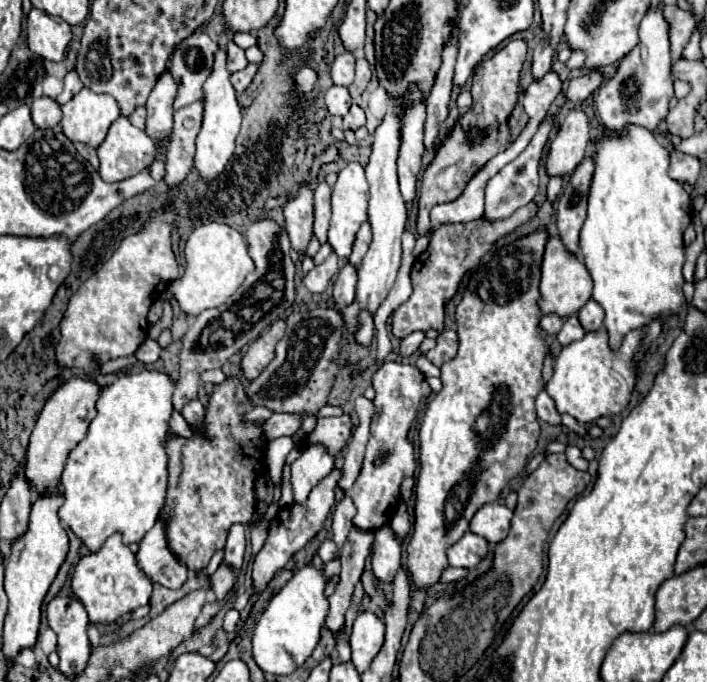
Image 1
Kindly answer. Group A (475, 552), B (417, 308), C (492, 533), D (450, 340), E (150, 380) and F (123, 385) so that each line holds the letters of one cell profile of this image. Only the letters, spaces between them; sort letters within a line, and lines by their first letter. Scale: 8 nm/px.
A
B
C
D
E F

